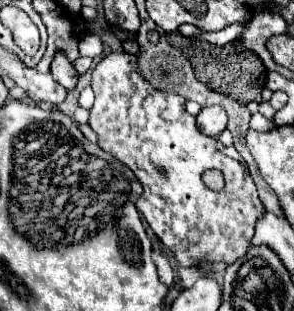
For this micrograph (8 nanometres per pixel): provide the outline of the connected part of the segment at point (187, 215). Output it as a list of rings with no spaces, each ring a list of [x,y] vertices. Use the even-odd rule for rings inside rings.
[[[111,53],[103,57],[103,61],[93,69],[91,87],[95,91],[95,103],[91,107],[89,125],[99,137],[97,145],[105,153],[111,153],[115,159],[125,163],[137,175],[145,189],[137,201],[137,209],[159,241],[173,253],[179,265],[193,267],[201,261],[223,261],[231,265],[245,255],[249,239],[253,239],[255,223],[259,215],[265,213],[265,207],[257,197],[257,189],[247,167],[241,161],[229,157],[225,153],[229,149],[225,149],[215,137],[207,137],[197,129],[196,118],[185,111],[185,99],[181,99],[181,95],[153,89],[139,75],[137,59],[129,53]],[[159,167],[163,167],[167,175],[161,175]],[[209,169],[219,169],[223,173],[225,187],[221,191],[213,191],[203,183],[201,175]],[[193,233],[199,235],[197,241],[191,239]]]

